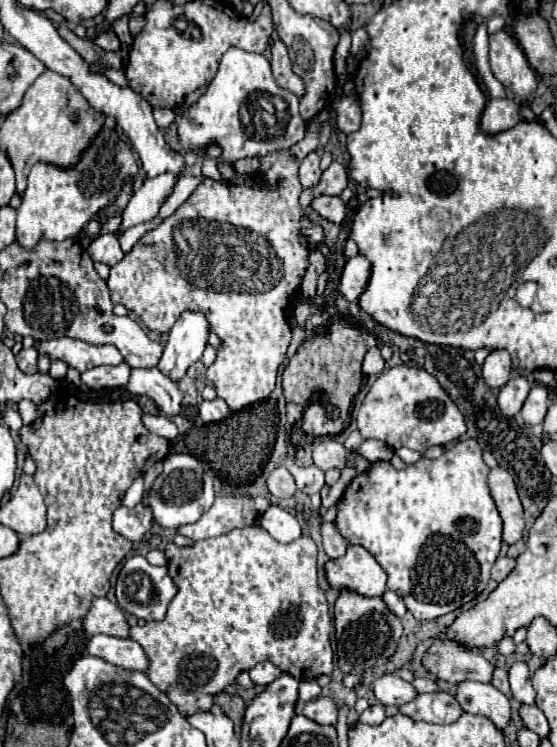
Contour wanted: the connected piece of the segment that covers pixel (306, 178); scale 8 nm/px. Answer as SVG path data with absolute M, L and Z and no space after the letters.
M308 153L304 161L300 163L300 183L304 189L316 187L320 181L322 169L320 169L320 157L316 153Z

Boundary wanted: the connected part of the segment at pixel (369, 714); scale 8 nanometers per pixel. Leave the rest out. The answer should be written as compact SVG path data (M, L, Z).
M370 705L362 715L360 715L360 721L366 723L366 725L380 725L382 721L386 719L386 713L384 713L384 707L382 705Z

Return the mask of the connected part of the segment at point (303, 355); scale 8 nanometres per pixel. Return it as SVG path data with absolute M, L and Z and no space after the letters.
M344 317L332 319L328 333L306 339L286 365L282 373L282 393L286 403L308 403L318 395L326 395L324 399L336 405L342 417L350 415L352 399L362 383L362 357L366 355L366 349L372 347L376 347L376 339L370 333Z

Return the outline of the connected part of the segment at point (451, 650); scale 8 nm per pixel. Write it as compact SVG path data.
M442 637L432 639L432 645L424 651L420 663L428 673L444 683L490 683L494 671L494 665L486 661L480 651L472 651L456 639Z

